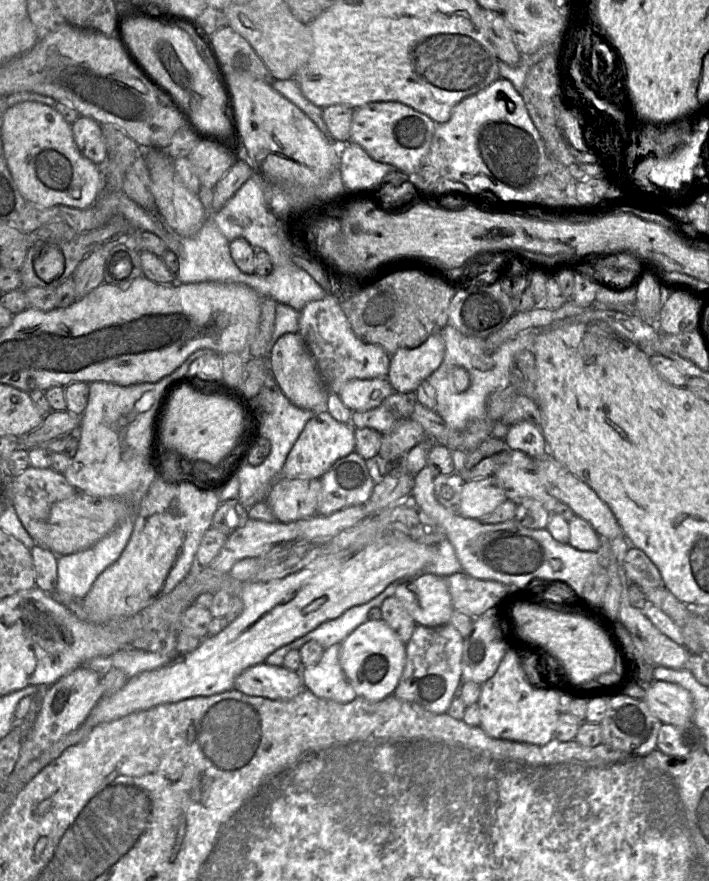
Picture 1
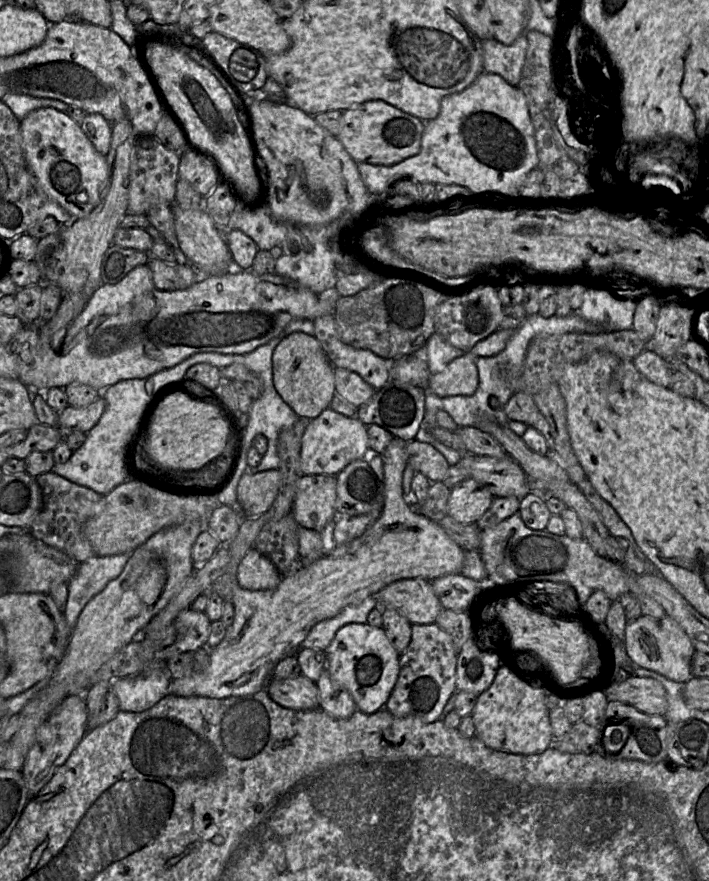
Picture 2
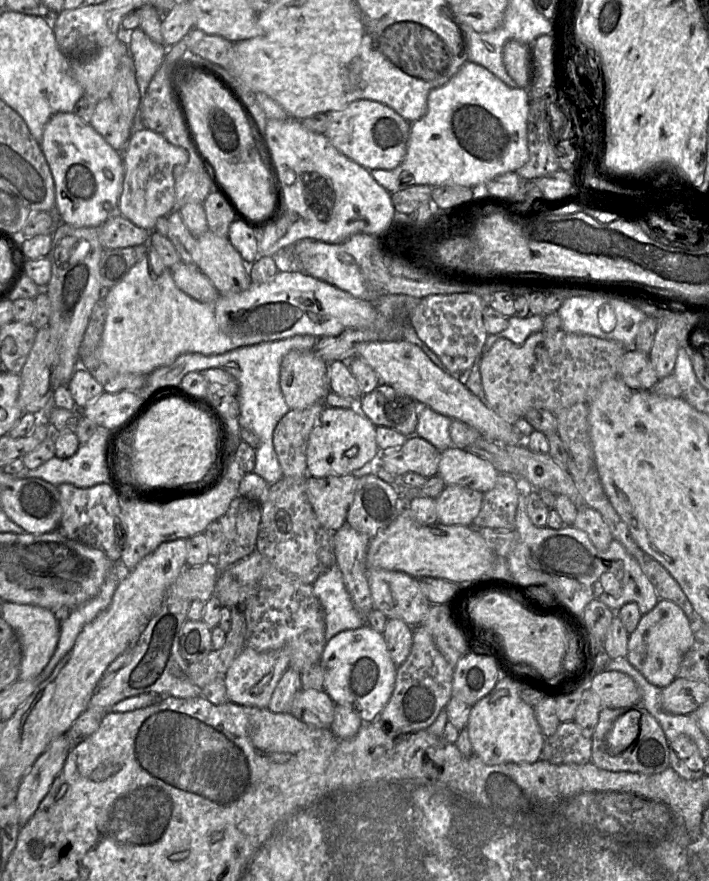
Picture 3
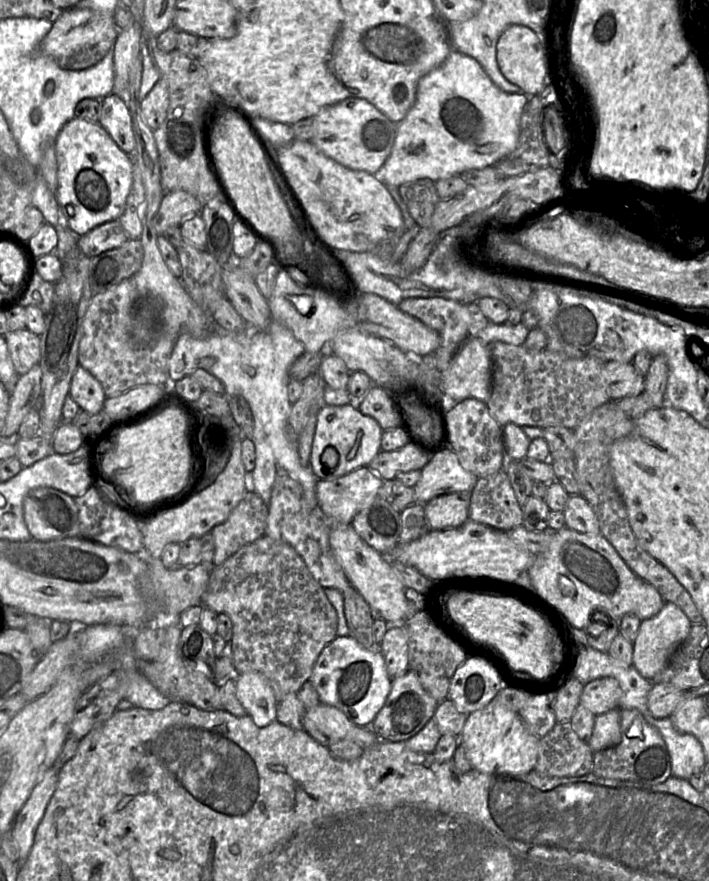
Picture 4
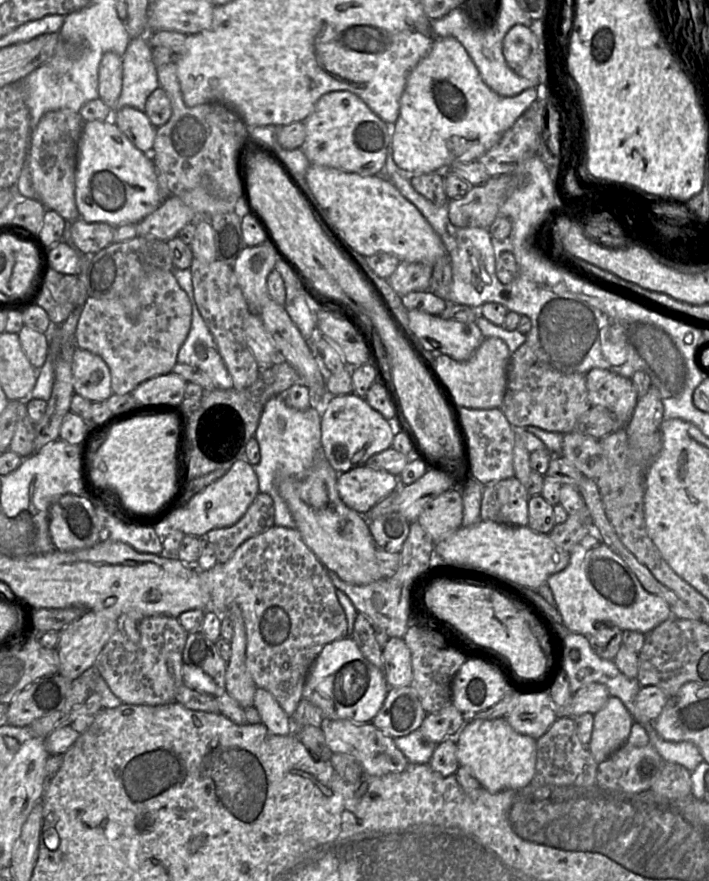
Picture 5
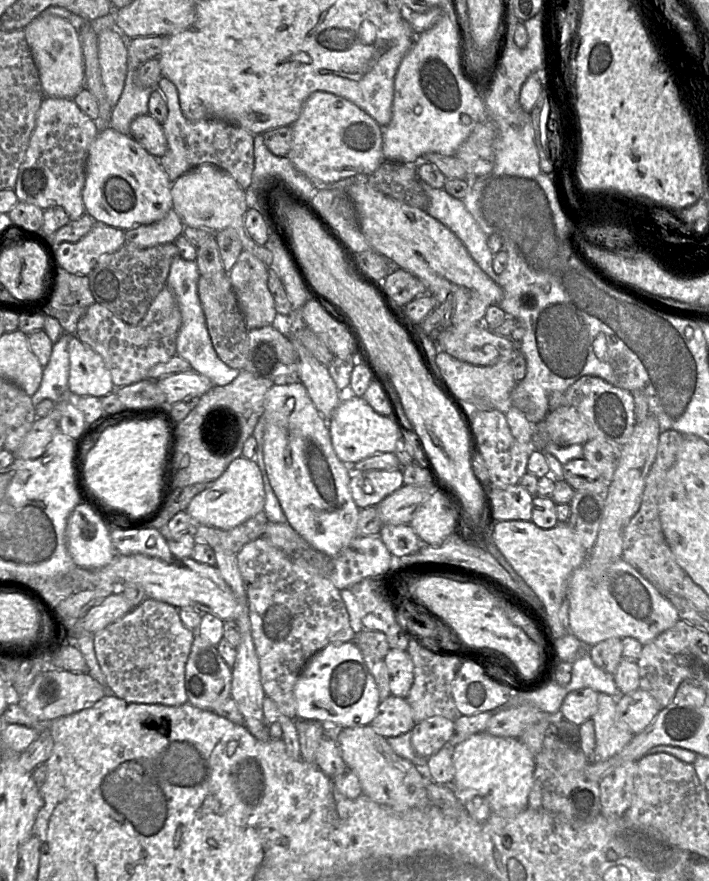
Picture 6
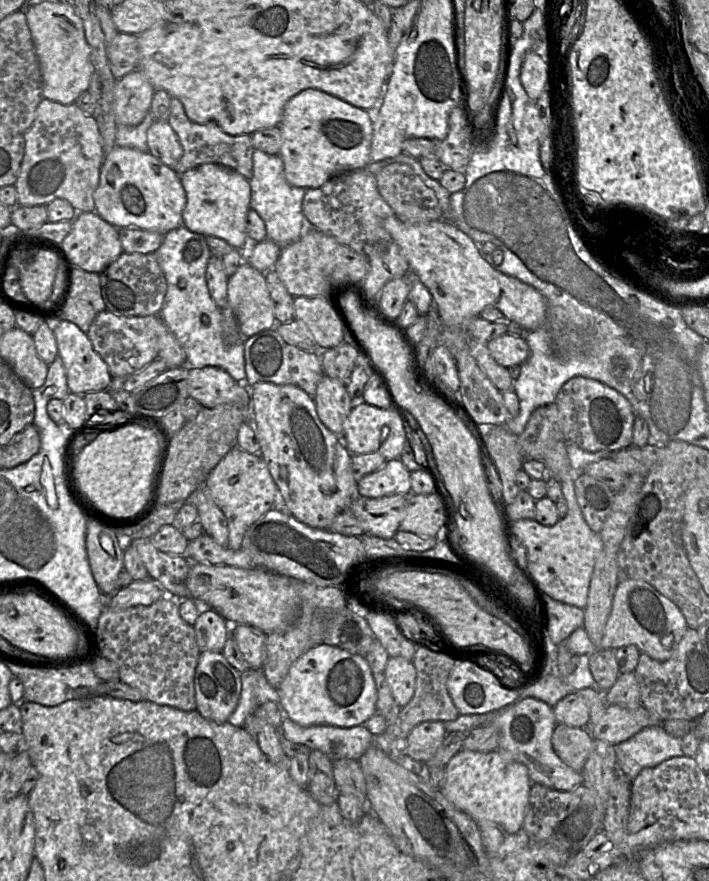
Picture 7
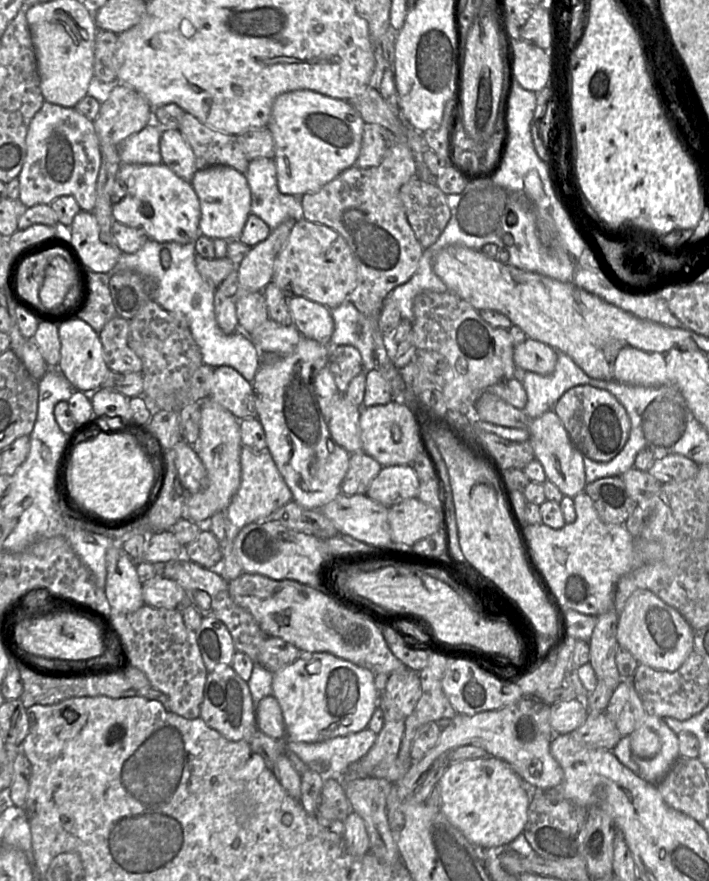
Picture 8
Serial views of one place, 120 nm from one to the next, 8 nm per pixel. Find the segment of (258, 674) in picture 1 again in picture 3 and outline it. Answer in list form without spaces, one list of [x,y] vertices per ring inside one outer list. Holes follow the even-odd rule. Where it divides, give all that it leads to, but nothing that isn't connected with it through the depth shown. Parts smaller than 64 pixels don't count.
[[[301,689],[295,696],[289,713],[310,726],[330,729],[334,708],[335,703],[323,689]]]

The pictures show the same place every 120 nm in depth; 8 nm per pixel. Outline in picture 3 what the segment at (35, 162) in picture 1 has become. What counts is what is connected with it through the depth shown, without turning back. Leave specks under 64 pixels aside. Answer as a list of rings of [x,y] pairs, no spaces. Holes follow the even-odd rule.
[[[72,112],[56,113],[46,123],[39,145],[52,173],[56,210],[63,222],[74,227],[95,227],[119,213],[119,198],[125,173],[123,155],[112,148],[90,123],[84,122]]]

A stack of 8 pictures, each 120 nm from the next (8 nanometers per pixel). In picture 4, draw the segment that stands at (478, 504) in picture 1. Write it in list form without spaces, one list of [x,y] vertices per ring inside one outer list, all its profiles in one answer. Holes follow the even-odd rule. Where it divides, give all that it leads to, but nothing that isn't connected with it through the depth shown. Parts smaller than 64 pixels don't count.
[[[470,492],[437,496],[424,504],[430,529],[444,530],[461,526],[469,519]]]

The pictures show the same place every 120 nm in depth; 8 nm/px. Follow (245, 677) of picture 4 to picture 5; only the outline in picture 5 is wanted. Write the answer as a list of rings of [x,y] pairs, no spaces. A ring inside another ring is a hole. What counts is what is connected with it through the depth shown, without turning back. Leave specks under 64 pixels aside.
[[[257,687],[253,705],[261,717],[261,723],[272,733],[277,735],[293,733],[292,719],[269,691]]]

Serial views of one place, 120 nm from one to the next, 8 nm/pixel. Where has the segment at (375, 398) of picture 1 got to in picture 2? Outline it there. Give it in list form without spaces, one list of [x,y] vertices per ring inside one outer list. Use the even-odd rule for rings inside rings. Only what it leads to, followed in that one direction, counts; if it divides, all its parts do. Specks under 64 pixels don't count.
[[[343,368],[334,369],[335,392],[356,409],[366,404],[376,390],[357,373]]]

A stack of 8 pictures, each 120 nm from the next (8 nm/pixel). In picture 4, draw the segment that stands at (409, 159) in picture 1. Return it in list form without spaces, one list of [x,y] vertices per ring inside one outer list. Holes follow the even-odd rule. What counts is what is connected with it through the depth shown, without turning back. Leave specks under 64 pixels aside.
[[[350,97],[339,101],[333,105],[324,107],[313,118],[315,121],[315,136],[311,142],[320,151],[346,168],[366,171],[371,174],[375,174],[383,167],[391,153],[397,134],[397,124],[363,98]]]

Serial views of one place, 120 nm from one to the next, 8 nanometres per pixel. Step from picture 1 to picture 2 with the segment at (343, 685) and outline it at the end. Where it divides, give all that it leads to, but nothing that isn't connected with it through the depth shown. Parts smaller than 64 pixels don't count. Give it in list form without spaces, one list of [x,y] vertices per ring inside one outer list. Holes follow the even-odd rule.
[[[325,669],[315,682],[319,694],[319,708],[337,719],[349,718],[356,710],[350,693],[339,686]]]

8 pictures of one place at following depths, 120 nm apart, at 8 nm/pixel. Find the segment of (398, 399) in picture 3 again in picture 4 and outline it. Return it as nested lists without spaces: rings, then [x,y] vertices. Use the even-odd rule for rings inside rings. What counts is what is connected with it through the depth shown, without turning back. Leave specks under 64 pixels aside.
[[[373,385],[356,403],[360,412],[374,418],[383,431],[399,427],[399,415],[384,388]]]

